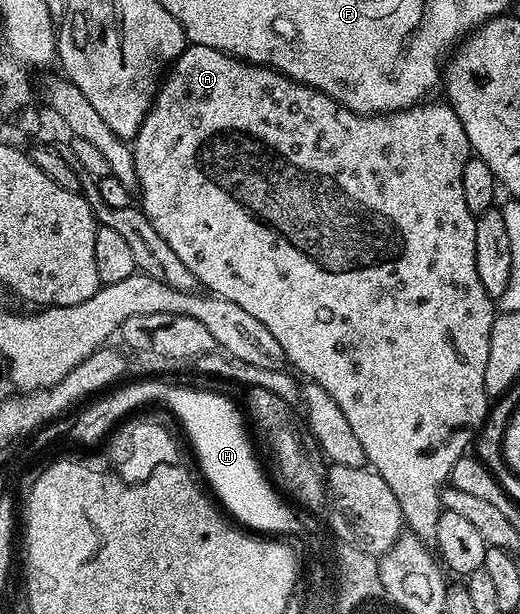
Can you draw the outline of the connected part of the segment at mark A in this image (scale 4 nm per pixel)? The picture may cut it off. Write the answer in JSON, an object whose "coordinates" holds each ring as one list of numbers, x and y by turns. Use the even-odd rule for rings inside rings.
{"coordinates":[[189,44,164,75,157,96,153,100,153,107,147,112,137,137,131,142,135,172,137,173,137,190,139,195,141,194,139,207,146,214,147,220,151,220,151,228,155,228,155,232,159,232,159,236,163,236,163,240,167,240,167,244,171,244,175,256,179,256,179,260,183,260,183,264,187,264,189,271,208,293,215,294,223,300,231,300,231,304,239,304,239,308,246,310,250,316,255,316,255,320,259,320,259,324,264,324,267,332,271,332,271,336,275,336,275,340,279,340,279,348,283,348,288,365,290,367,293,365,292,369,298,375,306,374,304,377,308,381,319,384,326,392,330,393,332,403,335,403,337,409,343,412,343,416,347,416,351,428,355,431,355,437,359,440,359,444,363,444,366,463,376,470,379,476,383,476,383,480,387,480,387,488,391,488,391,492,395,492,395,496,399,500,404,525,416,538,420,538,426,544,433,542,435,527,439,524,439,516,443,509,441,491,450,481,455,464,460,458,466,457,468,450,465,449,468,446,470,449,474,445,477,431,485,423,485,415,489,412,491,399,485,392,483,372,487,368,489,337,495,317,494,299,490,298,488,292,483,288,483,283,479,280,479,268,475,268,475,224,477,219,471,212,471,208,467,208,467,199,463,197,463,168,471,156,467,132,463,132,463,124,448,101,433,101,426,100,416,106,408,106,406,110,394,110,392,114,356,114,343,104,331,100,331,96,327,96,323,91,304,86,301,82,293,82,288,76,280,74,277,70,272,70,269,66,254,66,251,62,242,62,241,59,233,58,221,50]]}

